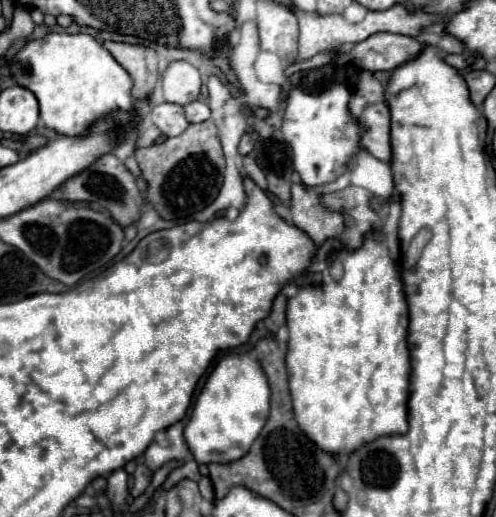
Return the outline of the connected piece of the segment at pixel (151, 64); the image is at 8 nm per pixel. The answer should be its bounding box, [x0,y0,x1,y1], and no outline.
[104,41,160,99]

